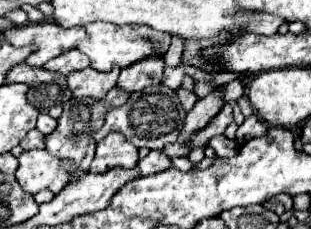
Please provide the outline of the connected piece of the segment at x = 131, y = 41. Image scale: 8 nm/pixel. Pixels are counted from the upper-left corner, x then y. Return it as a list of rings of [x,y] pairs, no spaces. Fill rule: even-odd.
[[[92,23],[92,25],[86,25],[84,27],[88,37],[78,41],[76,49],[82,51],[84,55],[88,55],[90,59],[90,67],[96,69],[96,71],[108,71],[112,69],[114,65],[118,67],[128,67],[144,57],[150,57],[150,55],[158,55],[152,45],[146,41],[146,39],[152,39],[152,41],[158,41],[162,45],[160,53],[166,53],[168,45],[170,45],[170,35],[168,33],[160,33],[156,29],[148,29],[146,25],[112,25],[112,23]]]

